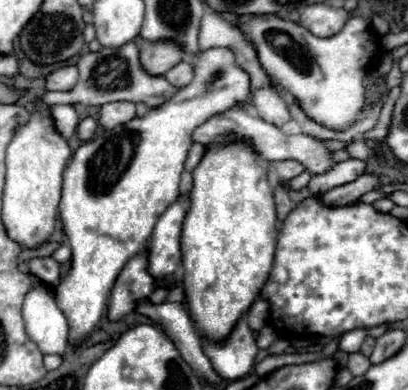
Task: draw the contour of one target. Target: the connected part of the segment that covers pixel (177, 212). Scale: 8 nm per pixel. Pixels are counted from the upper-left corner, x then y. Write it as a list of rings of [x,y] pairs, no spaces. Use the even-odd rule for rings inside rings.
[[[173,202],[153,228],[147,242],[147,272],[153,278],[175,274],[181,266],[181,226],[185,212],[185,204]]]

